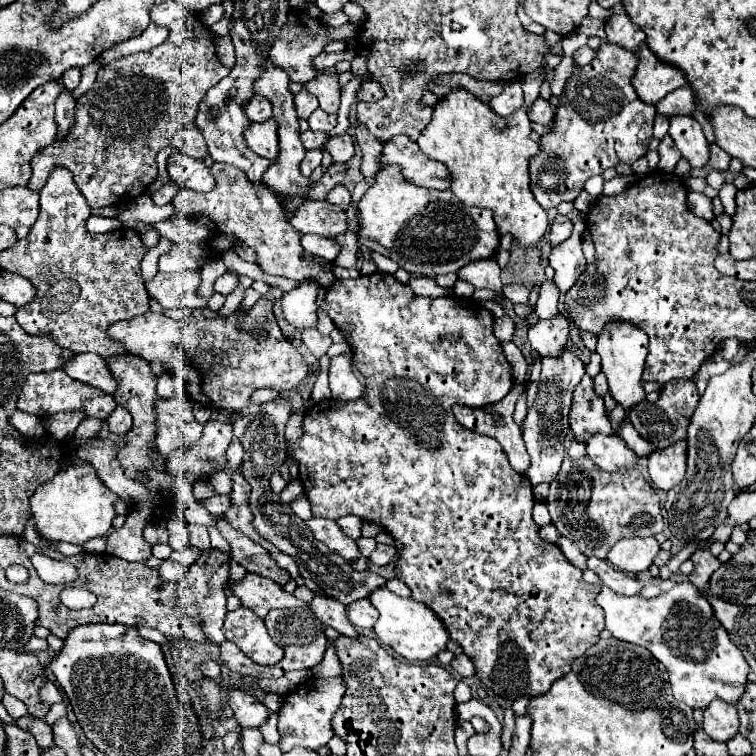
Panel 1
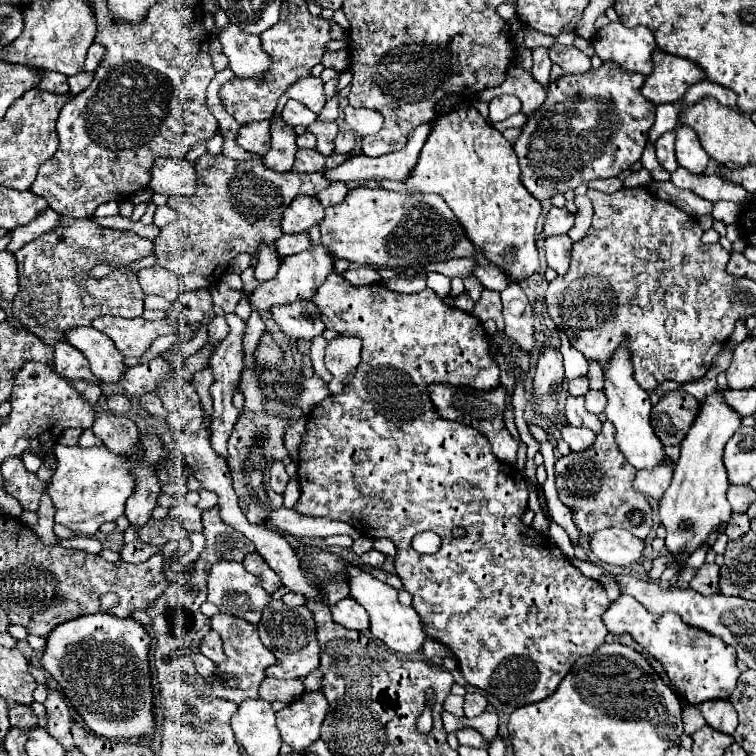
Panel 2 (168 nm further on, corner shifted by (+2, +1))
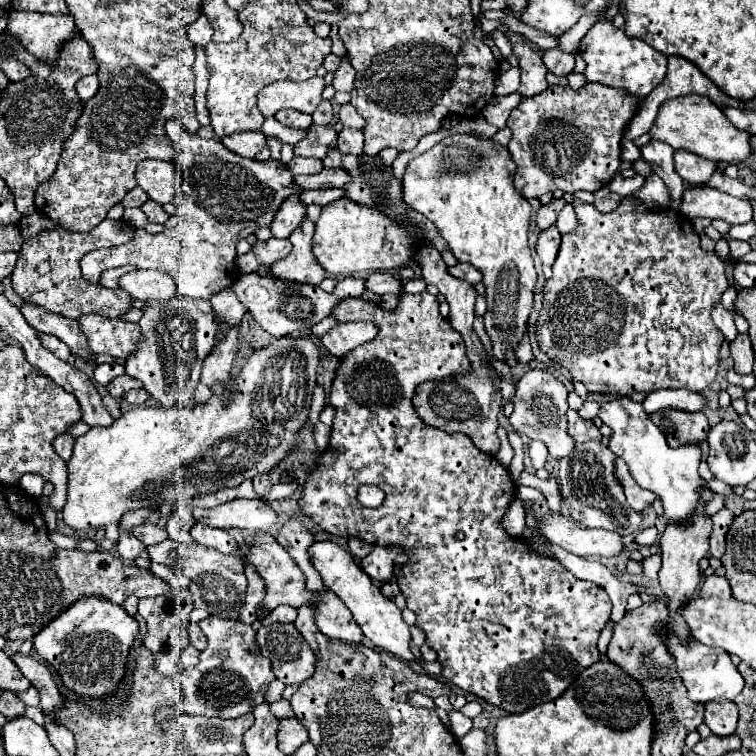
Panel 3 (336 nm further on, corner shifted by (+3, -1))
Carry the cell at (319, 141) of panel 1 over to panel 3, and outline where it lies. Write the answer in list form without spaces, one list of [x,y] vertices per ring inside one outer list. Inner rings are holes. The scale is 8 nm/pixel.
[[[312,124],[306,132],[306,136],[294,146],[296,156],[306,158],[326,158],[328,150],[338,146],[338,132],[332,126],[318,126]]]

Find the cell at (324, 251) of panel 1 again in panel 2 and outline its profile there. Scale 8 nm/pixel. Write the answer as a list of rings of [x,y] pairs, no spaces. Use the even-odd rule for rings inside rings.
[[[283,234],[283,236],[277,240],[275,248],[277,248],[279,254],[291,256],[291,254],[299,254],[299,252],[311,248],[311,244],[313,244],[313,242],[311,242],[309,234]]]

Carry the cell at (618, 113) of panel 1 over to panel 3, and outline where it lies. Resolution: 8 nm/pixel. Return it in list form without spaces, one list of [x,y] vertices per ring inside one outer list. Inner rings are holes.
[[[586,84],[580,90],[550,86],[542,94],[522,98],[508,118],[512,140],[508,150],[516,162],[514,186],[524,198],[546,192],[596,192],[622,164],[620,142],[638,102],[624,90]]]

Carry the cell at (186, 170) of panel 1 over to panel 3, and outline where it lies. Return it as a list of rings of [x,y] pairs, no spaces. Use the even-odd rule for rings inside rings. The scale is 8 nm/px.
[[[146,160],[140,162],[134,172],[136,184],[150,196],[150,200],[158,204],[168,204],[176,194],[176,166],[174,162],[162,160]]]

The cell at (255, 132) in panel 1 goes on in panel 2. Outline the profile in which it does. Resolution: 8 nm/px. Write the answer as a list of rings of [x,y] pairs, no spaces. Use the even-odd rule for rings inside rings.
[[[269,120],[265,122],[249,122],[245,126],[241,126],[239,136],[237,136],[237,144],[253,154],[265,156],[271,148],[269,142]]]

